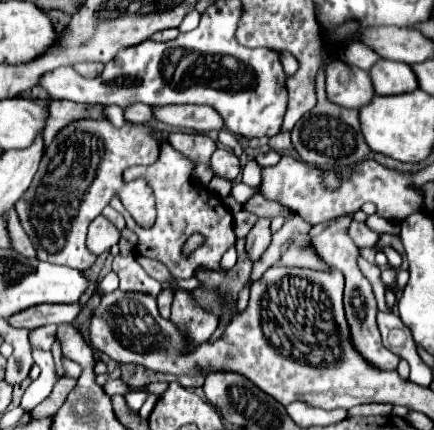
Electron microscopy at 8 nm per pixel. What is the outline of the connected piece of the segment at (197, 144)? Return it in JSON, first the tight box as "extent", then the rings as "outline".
{"extent":[168,131,218,187],"outline":[[[172,131],[168,135],[168,143],[178,153],[182,153],[184,157],[188,157],[188,161],[192,161],[192,165],[194,165],[194,173],[192,173],[194,185],[208,187],[208,183],[212,179],[210,157],[214,155],[214,149],[218,149],[216,141],[210,139],[208,135],[200,135],[200,133]]]}

